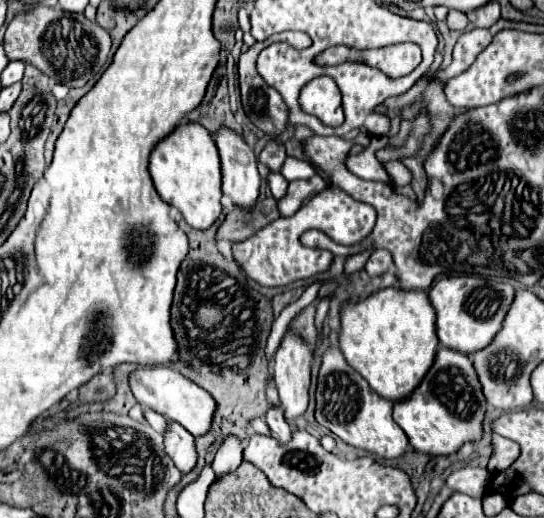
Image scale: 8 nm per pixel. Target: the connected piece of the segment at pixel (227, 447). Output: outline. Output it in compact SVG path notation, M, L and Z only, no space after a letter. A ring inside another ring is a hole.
M227 436L223 440L223 444L219 446L215 460L213 460L215 474L221 476L227 472L235 472L235 468L239 468L241 460L243 460L243 450L245 450L243 440L239 440L237 436Z

